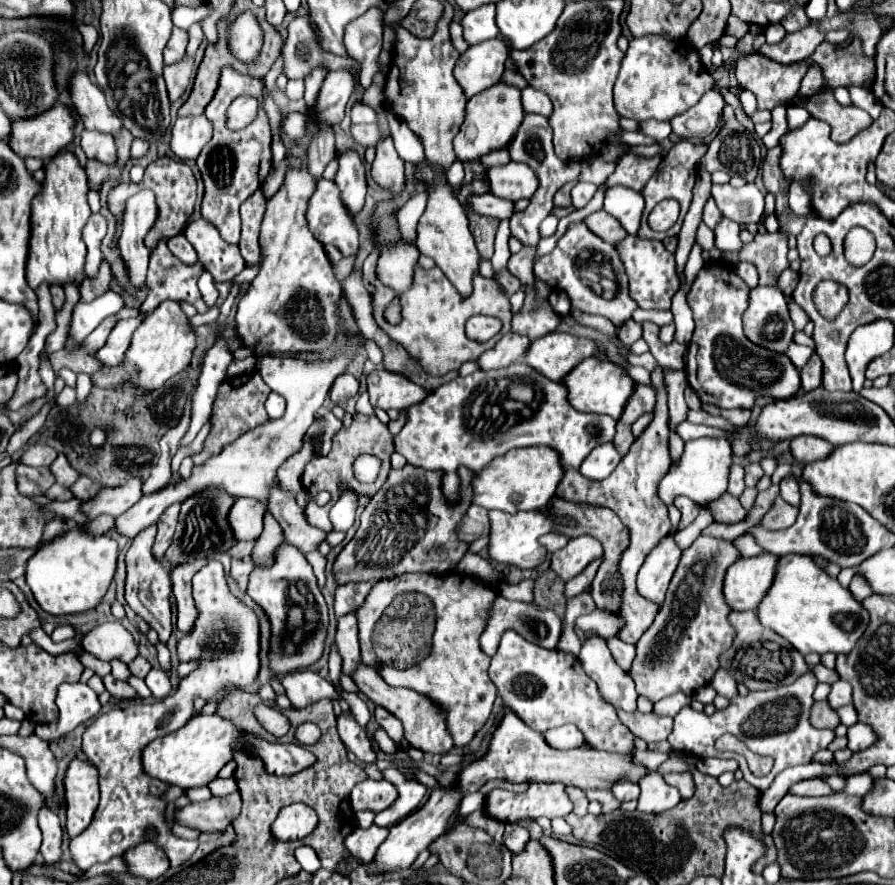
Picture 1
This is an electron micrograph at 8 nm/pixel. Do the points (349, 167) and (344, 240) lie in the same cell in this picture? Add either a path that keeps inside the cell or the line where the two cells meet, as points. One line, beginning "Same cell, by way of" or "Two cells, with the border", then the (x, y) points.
Two cells, with the border (334, 180), (334, 183), (338, 186), (339, 194), (342, 203), (346, 208), (347, 214), (350, 214), (354, 218)

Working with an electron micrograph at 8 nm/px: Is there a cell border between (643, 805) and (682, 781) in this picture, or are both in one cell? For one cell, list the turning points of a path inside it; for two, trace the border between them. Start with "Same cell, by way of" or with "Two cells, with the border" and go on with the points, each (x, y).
Two cells, with the border (663, 774), (663, 778), (670, 785), (672, 785), (672, 787), (675, 787), (680, 792), (681, 800)

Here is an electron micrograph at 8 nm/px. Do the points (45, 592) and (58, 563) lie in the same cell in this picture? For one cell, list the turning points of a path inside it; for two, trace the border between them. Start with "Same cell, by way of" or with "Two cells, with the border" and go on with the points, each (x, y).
Same cell, by way of (51, 578)

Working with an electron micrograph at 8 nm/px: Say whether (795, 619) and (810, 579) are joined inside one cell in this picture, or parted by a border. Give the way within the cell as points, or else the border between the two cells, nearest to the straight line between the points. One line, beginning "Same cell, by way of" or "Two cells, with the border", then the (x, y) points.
Same cell, by way of (791, 617)

